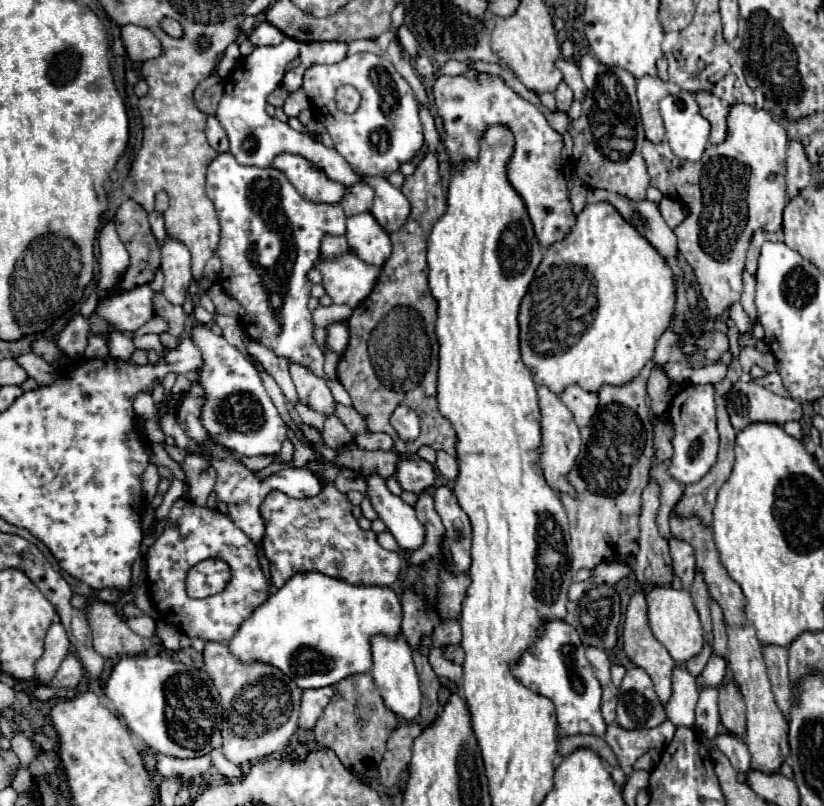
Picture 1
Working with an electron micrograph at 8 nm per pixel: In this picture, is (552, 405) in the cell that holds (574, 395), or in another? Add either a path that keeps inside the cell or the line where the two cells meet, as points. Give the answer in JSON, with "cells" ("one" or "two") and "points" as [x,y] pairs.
{"cells":"two","points":[[559,395],[561,401],[563,401],[563,403],[567,406],[567,409],[571,411],[575,423],[578,425],[579,428]]}

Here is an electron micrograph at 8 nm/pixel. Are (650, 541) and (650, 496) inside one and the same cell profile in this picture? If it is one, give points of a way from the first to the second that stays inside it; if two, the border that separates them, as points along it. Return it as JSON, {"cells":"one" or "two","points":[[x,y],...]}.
{"cells":"one","points":[[647,520]]}

